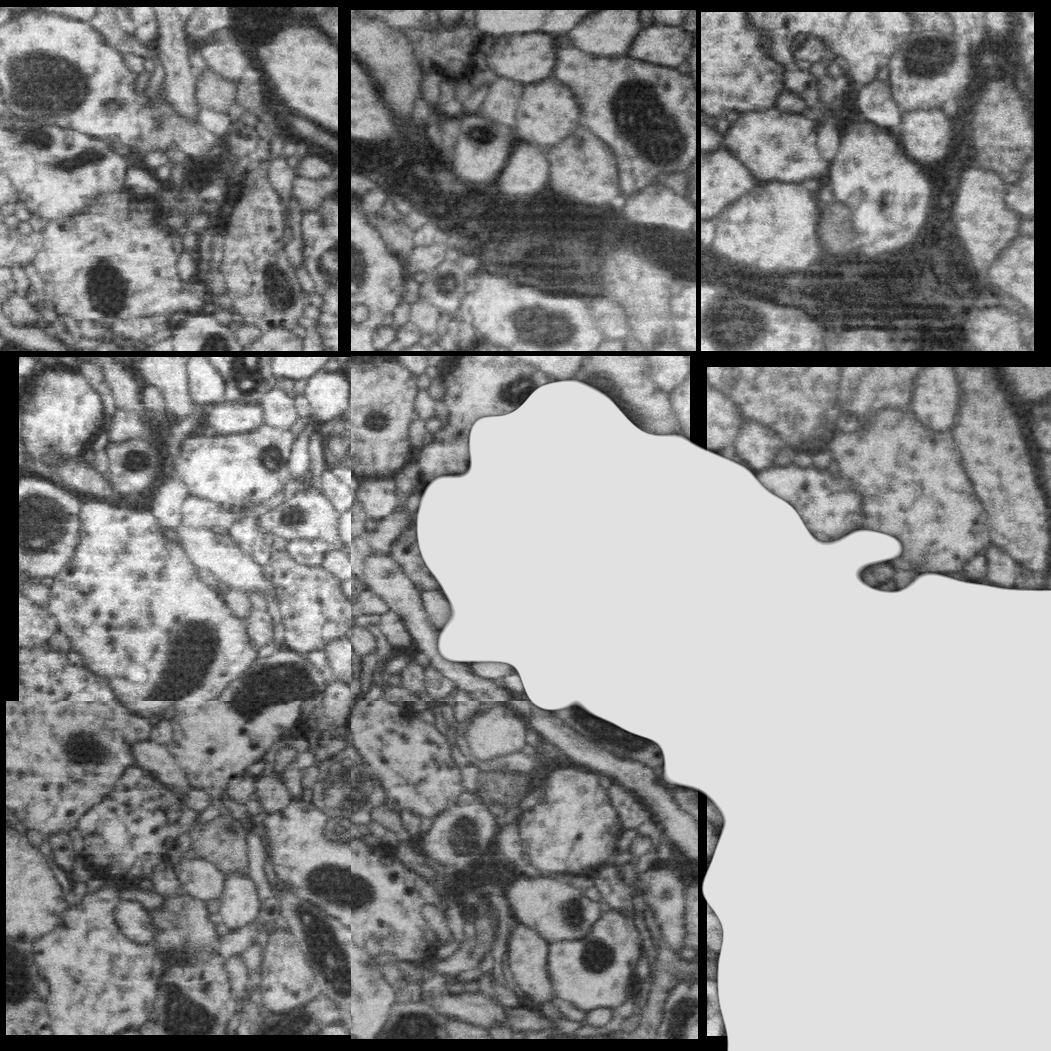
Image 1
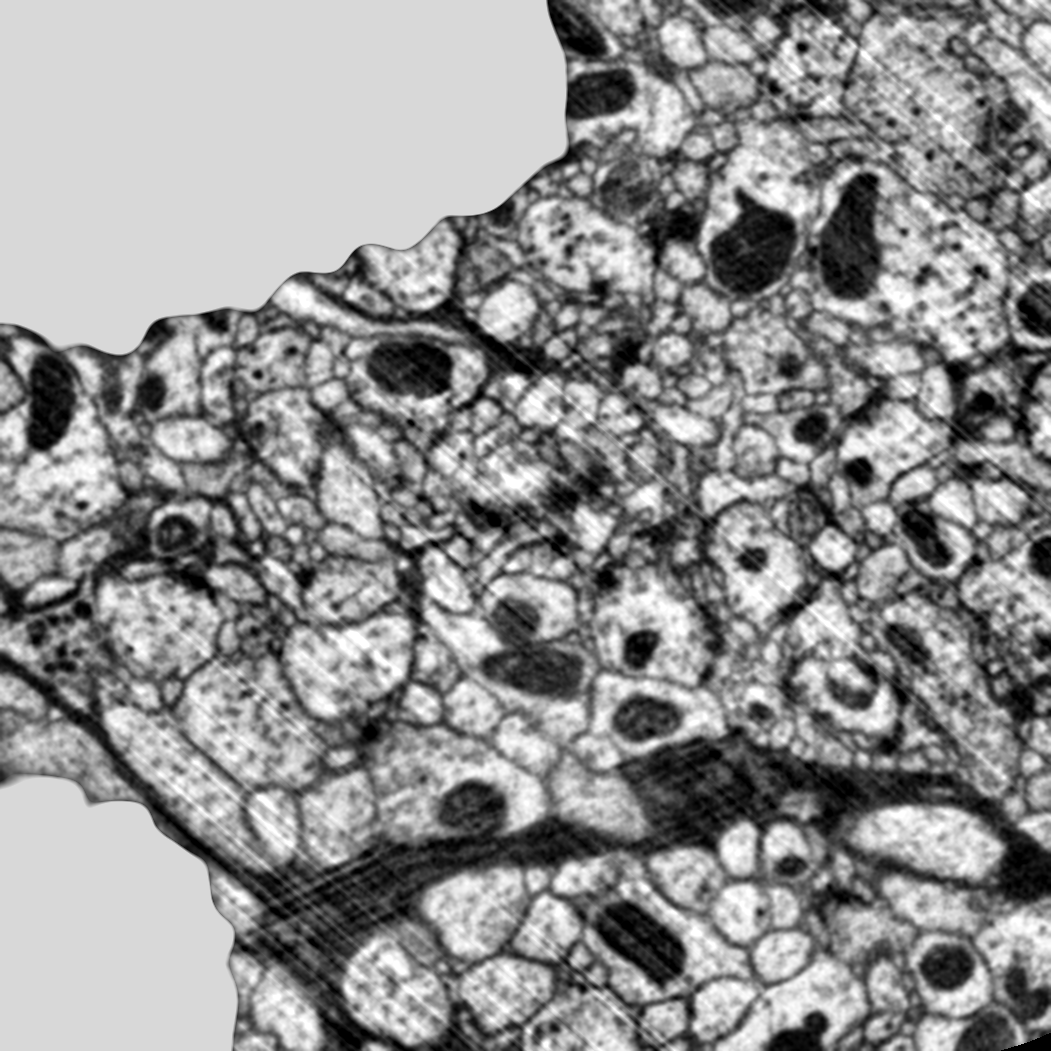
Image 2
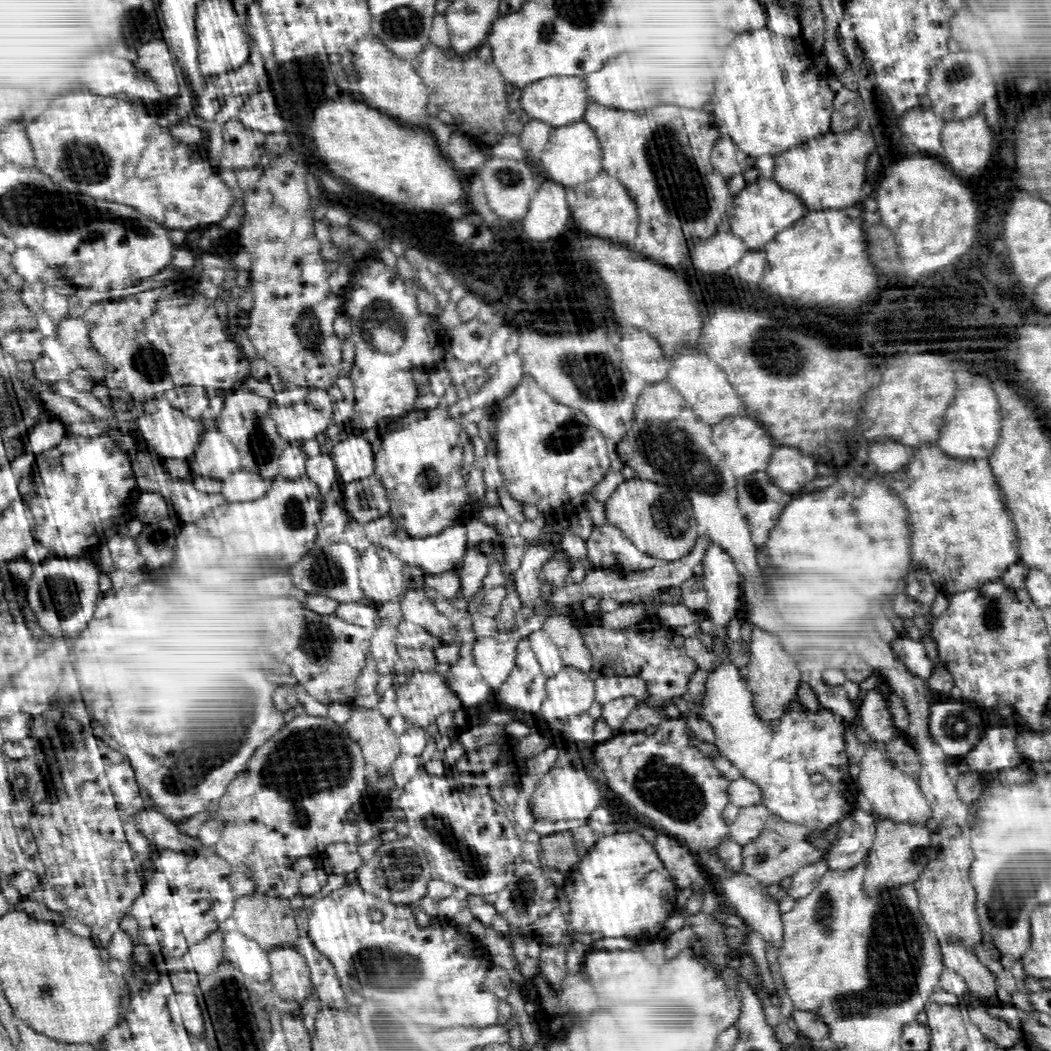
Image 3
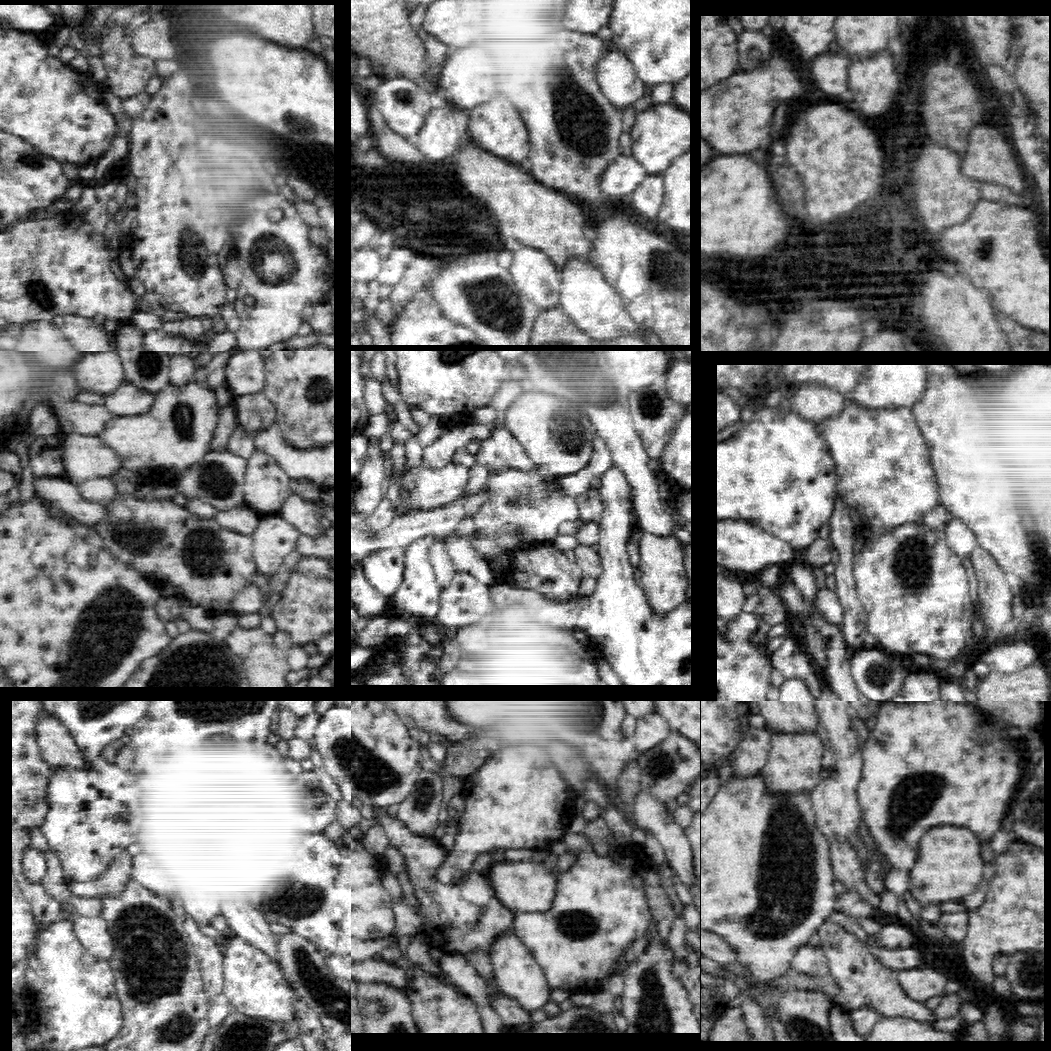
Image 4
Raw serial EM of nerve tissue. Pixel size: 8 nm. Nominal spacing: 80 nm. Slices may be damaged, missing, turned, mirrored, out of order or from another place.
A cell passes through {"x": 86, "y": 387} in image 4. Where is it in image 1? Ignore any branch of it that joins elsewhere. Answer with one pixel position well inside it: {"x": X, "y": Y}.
{"x": 206, "y": 385}

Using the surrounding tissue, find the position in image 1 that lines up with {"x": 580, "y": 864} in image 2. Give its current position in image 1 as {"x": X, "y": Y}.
{"x": 673, "y": 223}

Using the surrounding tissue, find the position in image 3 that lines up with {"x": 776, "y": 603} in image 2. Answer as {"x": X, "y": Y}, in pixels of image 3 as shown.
{"x": 421, "y": 429}

